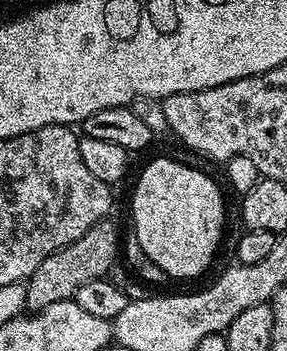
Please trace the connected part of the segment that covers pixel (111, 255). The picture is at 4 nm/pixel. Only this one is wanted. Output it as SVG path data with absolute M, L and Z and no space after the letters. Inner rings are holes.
M110 221L97 223L92 229L88 229L88 233L84 233L84 237L72 241L72 245L40 261L40 269L36 269L36 273L32 273L29 279L25 280L26 311L42 311L48 305L56 305L56 301L73 299L80 285L87 281L107 278L117 259L120 259L120 235L118 239L117 229Z

